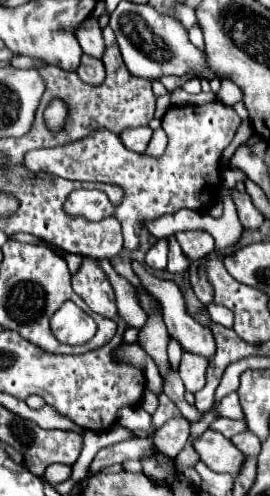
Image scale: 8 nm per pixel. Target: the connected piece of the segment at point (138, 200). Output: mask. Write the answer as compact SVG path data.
M213 99L213 101L199 105L199 107L193 107L193 105L171 107L165 113L165 117L161 119L161 127L169 137L169 143L167 143L165 153L155 161L145 161L145 155L129 151L117 135L111 135L111 131L97 131L97 135L91 135L89 139L81 139L77 143L69 143L65 147L31 151L25 155L25 165L29 165L33 173L42 171L65 177L65 179L101 181L101 183L113 183L113 185L123 187L125 197L123 197L121 204L115 208L113 215L123 227L124 248L127 251L135 251L135 249L139 249L139 231L143 231L147 221L159 219L167 213L175 213L183 207L195 209L195 211L205 211L211 207L211 203L213 203L213 199L217 199L219 187L221 187L219 185L221 183L221 175L219 175L221 151L233 141L239 125L241 125L241 119L235 113L235 109L229 105L223 105L219 99Z

